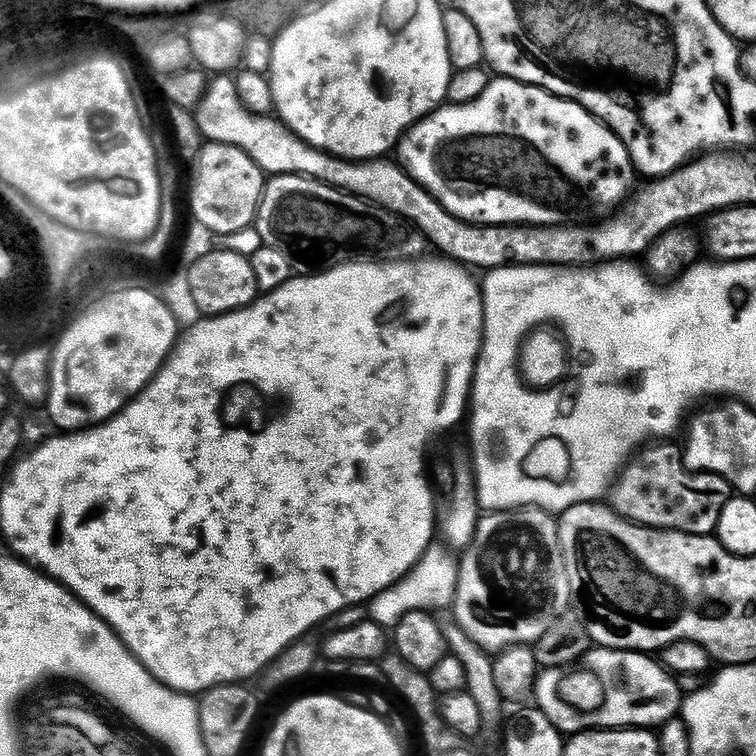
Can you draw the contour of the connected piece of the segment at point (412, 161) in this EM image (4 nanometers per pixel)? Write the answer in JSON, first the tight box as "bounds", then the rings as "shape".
{"bounds":[399,78,638,230],"shape":[[[496,78],[488,83],[484,93],[474,102],[441,106],[432,115],[427,116],[424,120],[419,120],[409,130],[407,136],[400,141],[399,152],[401,156],[399,159],[408,175],[417,184],[420,184],[441,207],[445,208],[450,215],[464,221],[465,224],[479,226],[527,226],[529,228],[559,228],[561,230],[567,230],[568,227],[584,228],[587,224],[596,226],[601,222],[611,220],[625,207],[626,201],[633,195],[634,189],[637,187],[636,180],[638,181],[636,165],[632,163],[626,146],[622,146],[620,139],[602,121],[589,114],[581,104],[576,104],[572,100],[564,100],[538,86],[530,86],[517,80],[505,80],[503,78]]]}

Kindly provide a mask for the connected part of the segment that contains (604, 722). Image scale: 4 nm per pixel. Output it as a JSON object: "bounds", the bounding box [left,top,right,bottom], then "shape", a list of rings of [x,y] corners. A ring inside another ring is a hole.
{"bounds":[534,647,674,738],"shape":[[[593,647],[575,662],[561,664],[558,668],[543,669],[534,680],[534,696],[540,707],[539,715],[545,724],[557,733],[571,738],[577,732],[619,730],[635,728],[648,730],[651,724],[660,724],[674,708],[668,705],[673,681],[669,673],[651,655],[642,652],[619,652],[617,648]]]}

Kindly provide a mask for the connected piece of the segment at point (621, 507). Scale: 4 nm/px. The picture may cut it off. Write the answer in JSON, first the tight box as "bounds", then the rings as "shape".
{"bounds":[610,442,730,536],"shape":[[[656,442],[651,446],[641,447],[619,469],[610,488],[612,508],[622,519],[629,520],[632,524],[641,524],[644,528],[657,528],[655,531],[660,534],[684,532],[687,536],[710,536],[716,531],[722,506],[730,499],[728,484],[729,481],[725,477],[714,476],[711,472],[693,472],[684,465],[678,452],[676,456],[675,450],[668,445],[668,442]]]}

